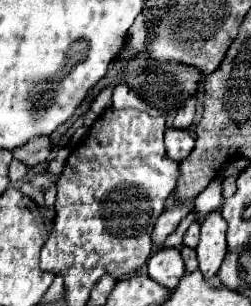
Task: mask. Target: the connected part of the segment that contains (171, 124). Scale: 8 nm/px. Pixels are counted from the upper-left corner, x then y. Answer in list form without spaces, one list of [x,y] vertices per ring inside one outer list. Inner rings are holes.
[[[191,97],[191,99],[187,99],[183,109],[179,109],[175,113],[169,113],[167,115],[167,127],[169,129],[187,129],[187,127],[191,127],[191,123],[195,119],[197,101],[199,101],[199,97]]]

